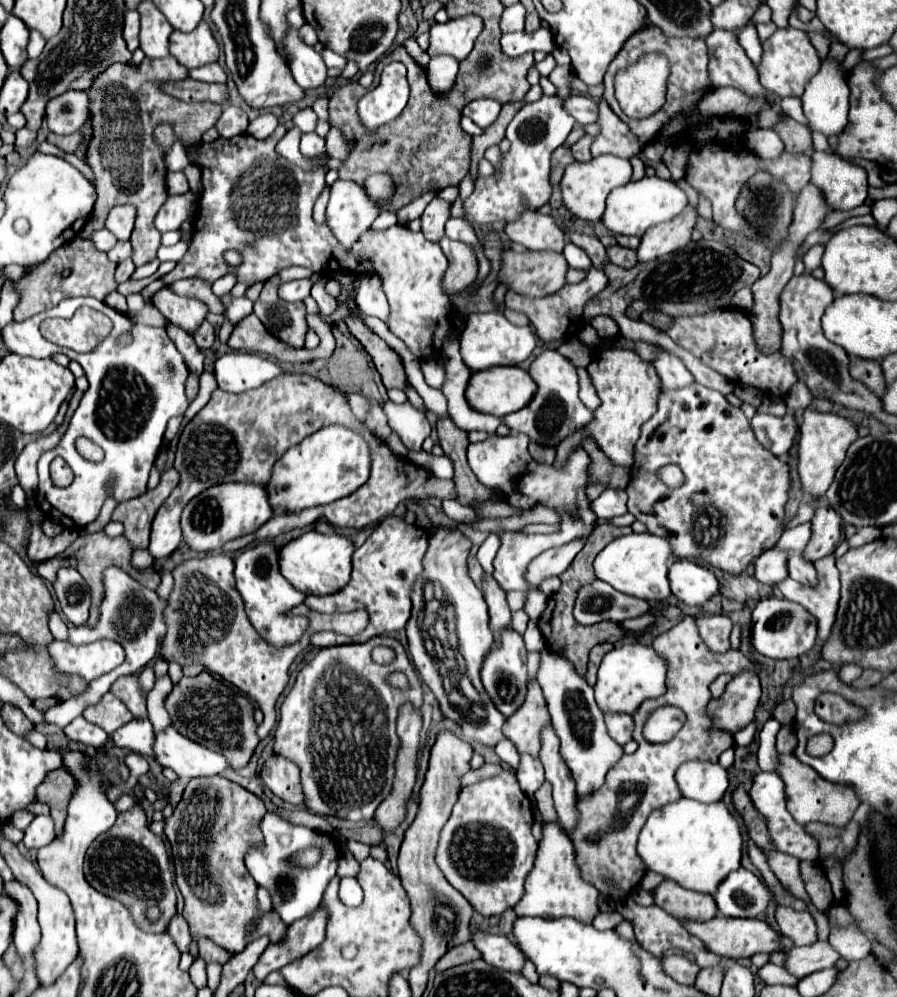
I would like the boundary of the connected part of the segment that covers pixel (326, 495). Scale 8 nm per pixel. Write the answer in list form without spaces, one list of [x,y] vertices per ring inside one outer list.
[[[325,426],[299,444],[291,446],[273,466],[271,480],[265,484],[267,498],[273,510],[281,508],[287,514],[297,514],[305,508],[325,506],[355,492],[369,478],[371,456],[359,434],[345,426]]]

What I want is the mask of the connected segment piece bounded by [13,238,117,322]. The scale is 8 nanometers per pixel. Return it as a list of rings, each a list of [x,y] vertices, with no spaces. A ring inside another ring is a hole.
[[[75,238],[69,244],[59,246],[45,262],[27,266],[25,274],[19,280],[13,280],[13,288],[21,296],[19,304],[13,310],[13,320],[21,322],[25,318],[31,318],[33,314],[49,310],[51,306],[57,306],[63,298],[71,296],[93,296],[97,300],[105,300],[105,296],[117,288],[115,268],[117,264],[111,262],[105,252],[95,250],[91,240]],[[63,270],[69,270],[69,276],[61,278]]]

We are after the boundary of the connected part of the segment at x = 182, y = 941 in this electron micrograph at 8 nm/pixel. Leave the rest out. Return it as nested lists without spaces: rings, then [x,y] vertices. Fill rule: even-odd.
[[[177,914],[171,924],[169,924],[169,936],[173,938],[175,946],[179,948],[179,952],[189,952],[189,944],[191,944],[191,934],[189,934],[189,926],[185,922],[185,918],[181,918],[181,914]]]

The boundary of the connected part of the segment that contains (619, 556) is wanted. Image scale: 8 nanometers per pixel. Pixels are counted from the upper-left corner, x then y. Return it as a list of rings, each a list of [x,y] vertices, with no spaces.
[[[645,532],[645,534],[619,536],[595,558],[595,574],[599,580],[611,584],[619,592],[659,604],[671,596],[671,588],[667,580],[669,554],[671,548],[665,542],[665,538],[657,538],[655,534]]]

